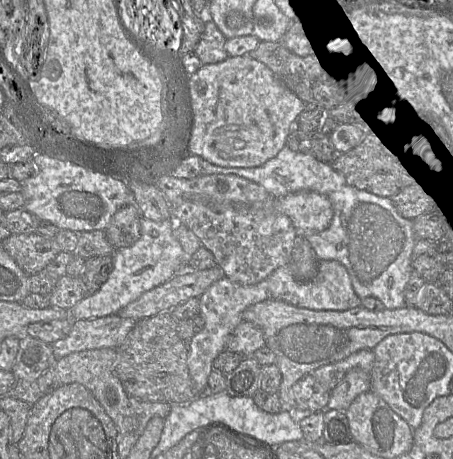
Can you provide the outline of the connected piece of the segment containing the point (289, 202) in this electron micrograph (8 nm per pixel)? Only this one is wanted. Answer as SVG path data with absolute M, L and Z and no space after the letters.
M301 190L277 197L274 208L290 218L299 237L325 230L333 218L330 200L314 191Z

